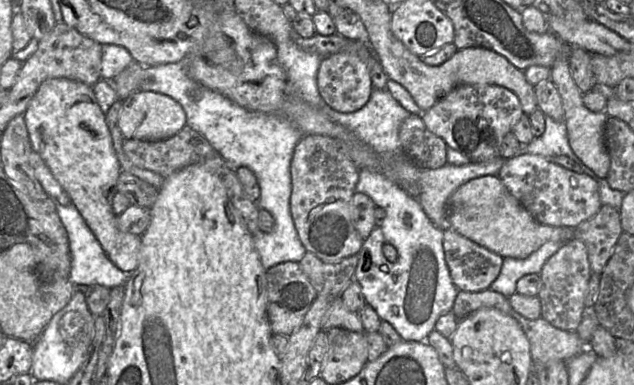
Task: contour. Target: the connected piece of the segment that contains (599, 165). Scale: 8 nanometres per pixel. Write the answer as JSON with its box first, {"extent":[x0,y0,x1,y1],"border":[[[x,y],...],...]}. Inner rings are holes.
{"extent":[550,47,610,178],"border":[[[568,47],[551,66],[550,79],[553,81],[562,98],[564,122],[567,127],[569,145],[583,163],[600,178],[606,178],[610,169],[610,156],[605,141],[605,124],[608,115],[604,112],[592,112],[583,103],[584,93],[576,85],[568,64]]]}

